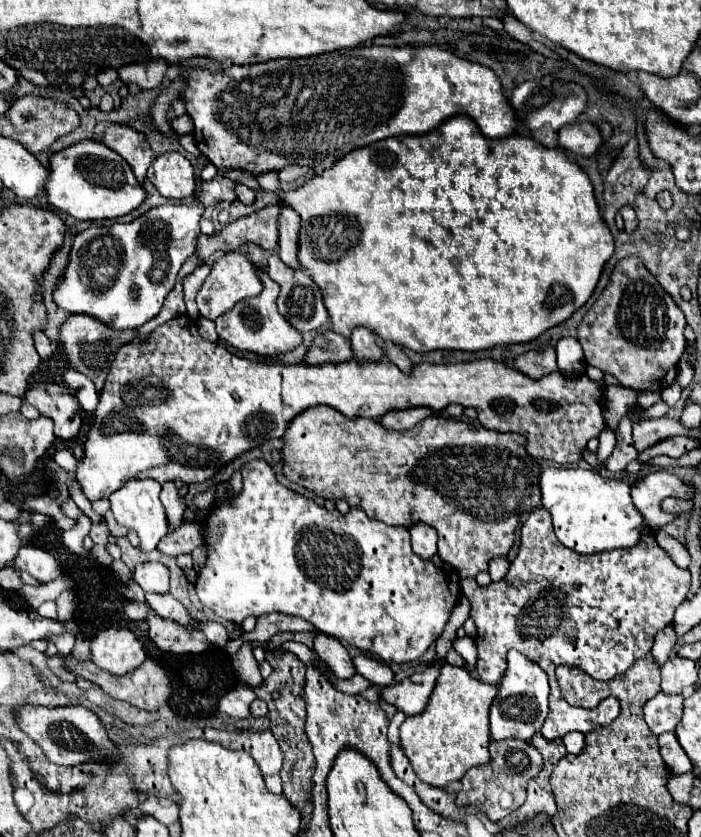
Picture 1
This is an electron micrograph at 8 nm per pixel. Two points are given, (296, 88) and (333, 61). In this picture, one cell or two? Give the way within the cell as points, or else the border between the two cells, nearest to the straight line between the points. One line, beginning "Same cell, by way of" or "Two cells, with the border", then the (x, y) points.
Same cell, by way of (312, 70)

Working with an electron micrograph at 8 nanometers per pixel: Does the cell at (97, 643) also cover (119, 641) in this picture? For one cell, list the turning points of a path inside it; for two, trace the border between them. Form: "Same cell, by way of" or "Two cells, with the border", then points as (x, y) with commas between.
Same cell, by way of (101, 640)

